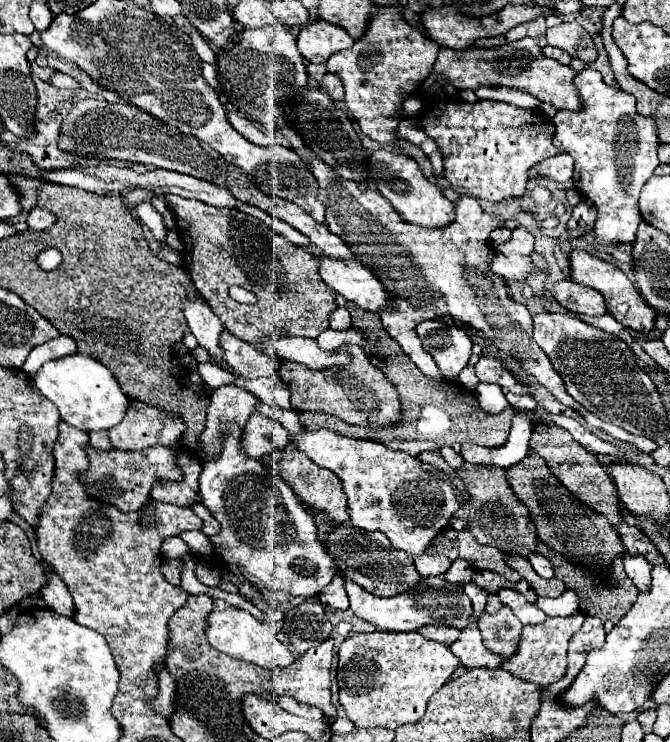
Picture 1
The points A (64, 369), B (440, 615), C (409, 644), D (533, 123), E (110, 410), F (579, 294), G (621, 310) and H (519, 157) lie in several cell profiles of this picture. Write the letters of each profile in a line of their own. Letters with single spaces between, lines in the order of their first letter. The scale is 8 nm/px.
A E
B
C
D H
F
G

